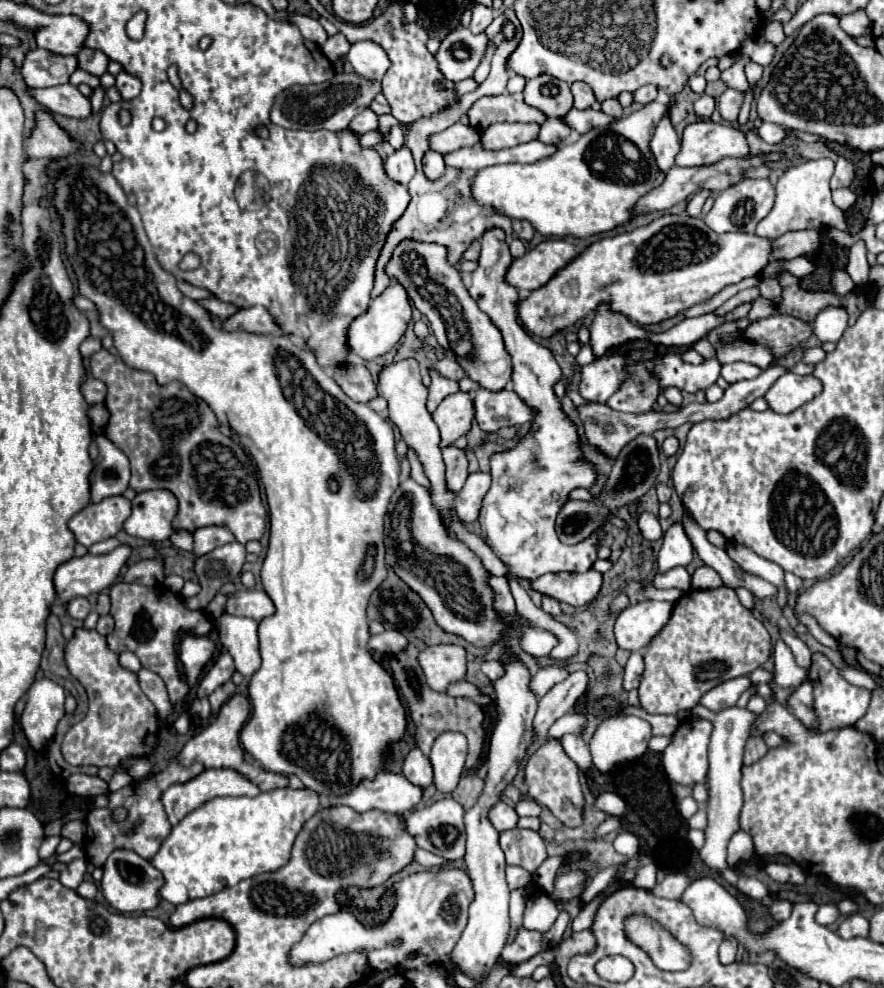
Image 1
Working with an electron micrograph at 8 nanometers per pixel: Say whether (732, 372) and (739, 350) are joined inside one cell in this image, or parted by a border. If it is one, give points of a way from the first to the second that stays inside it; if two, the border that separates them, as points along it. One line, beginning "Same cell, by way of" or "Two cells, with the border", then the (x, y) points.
Two cells, with the border (721, 365), (736, 361), (746, 361), (747, 363), (754, 363), (754, 365), (758, 365), (758, 367), (762, 367), (765, 370)

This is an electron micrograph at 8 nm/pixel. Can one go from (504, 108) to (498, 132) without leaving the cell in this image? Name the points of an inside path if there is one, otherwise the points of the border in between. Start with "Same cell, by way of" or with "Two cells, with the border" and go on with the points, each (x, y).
Two cells, with the border (479, 132), (482, 132), (484, 129), (487, 129), (490, 125), (499, 122), (536, 122), (540, 124)

